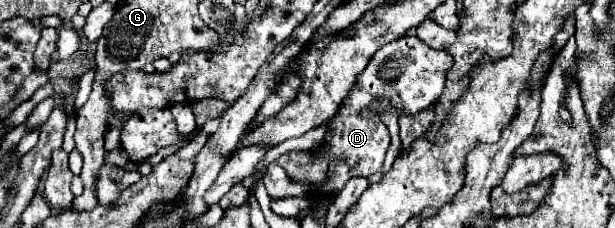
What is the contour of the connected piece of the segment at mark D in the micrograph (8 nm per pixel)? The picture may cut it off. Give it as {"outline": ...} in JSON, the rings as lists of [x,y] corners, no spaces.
{"outline":[[[403,36],[395,42],[389,42],[387,46],[379,48],[363,74],[359,74],[355,86],[329,124],[325,144],[315,148],[313,152],[287,152],[279,158],[279,166],[287,170],[287,176],[291,180],[309,180],[315,186],[315,192],[325,196],[337,194],[353,176],[371,176],[379,172],[389,142],[387,126],[371,112],[371,100],[381,98],[383,102],[391,102],[399,114],[415,114],[425,106],[431,106],[441,96],[447,72],[451,68],[451,54],[429,48],[417,36]]]}

